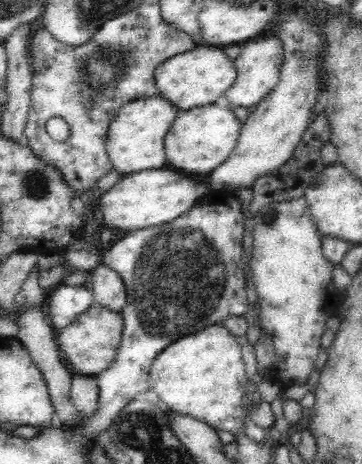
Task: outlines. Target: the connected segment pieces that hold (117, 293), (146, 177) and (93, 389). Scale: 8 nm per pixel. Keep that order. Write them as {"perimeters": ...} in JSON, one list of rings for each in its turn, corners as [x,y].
{"perimeters":[[[[100,264],[92,269],[88,281],[94,300],[100,306],[105,306],[112,312],[121,312],[126,306],[126,287],[115,270]]],[[[141,170],[123,176],[113,188],[103,193],[98,212],[101,212],[106,228],[130,232],[173,221],[188,212],[208,191],[206,183],[176,170]]],[[[73,374],[70,396],[83,418],[90,418],[98,406],[98,383],[95,376]]]]}

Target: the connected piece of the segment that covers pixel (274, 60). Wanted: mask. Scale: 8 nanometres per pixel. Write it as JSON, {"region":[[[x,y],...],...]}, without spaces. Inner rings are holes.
{"region":[[[264,33],[240,44],[240,47],[241,52],[233,61],[237,71],[236,81],[226,90],[221,103],[231,110],[237,107],[250,110],[278,85],[281,66],[285,58],[284,44],[278,37]]]}

